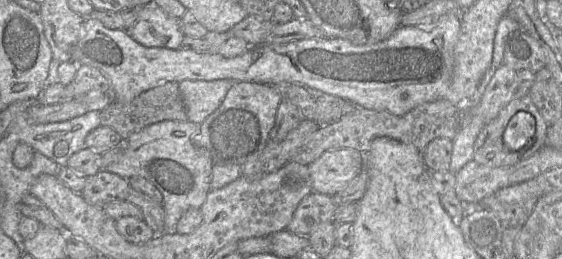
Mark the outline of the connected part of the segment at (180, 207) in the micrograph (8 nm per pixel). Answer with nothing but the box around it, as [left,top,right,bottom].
[107,120,214,233]

